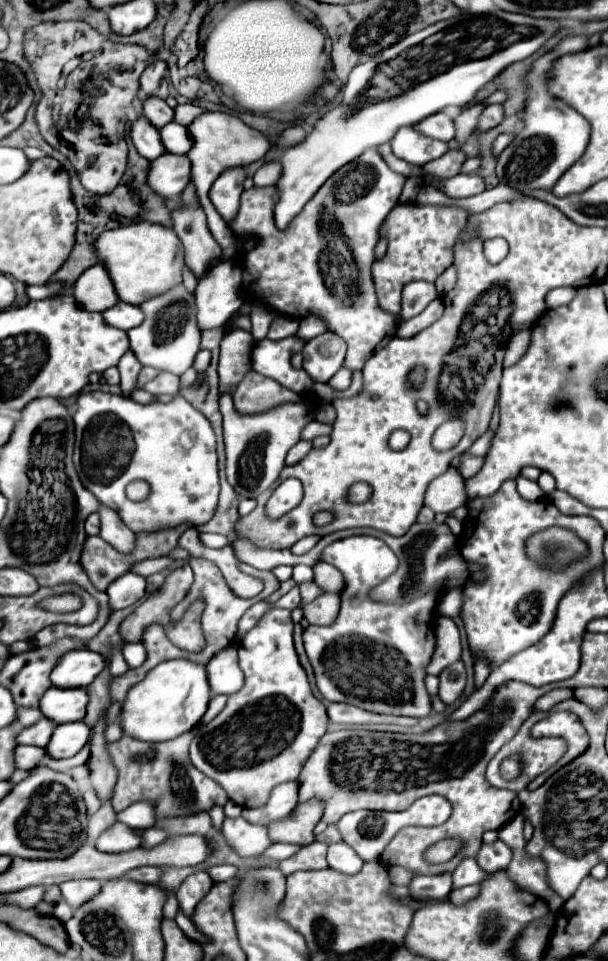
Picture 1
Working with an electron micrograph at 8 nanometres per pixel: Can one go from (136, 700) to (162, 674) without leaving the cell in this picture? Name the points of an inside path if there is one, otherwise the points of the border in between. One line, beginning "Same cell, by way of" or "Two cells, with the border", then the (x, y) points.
Same cell, by way of (154, 693)

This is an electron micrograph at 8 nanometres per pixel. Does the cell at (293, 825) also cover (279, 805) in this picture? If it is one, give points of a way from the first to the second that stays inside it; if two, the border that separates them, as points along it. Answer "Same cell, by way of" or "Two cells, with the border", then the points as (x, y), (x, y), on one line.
Two cells, with the border (268, 827), (271, 825), (271, 823), (274, 823), (278, 820), (282, 820), (282, 818), (287, 818), (289, 815), (294, 814), (296, 808)

